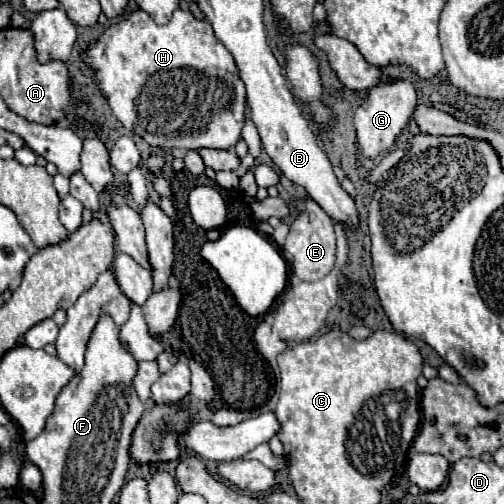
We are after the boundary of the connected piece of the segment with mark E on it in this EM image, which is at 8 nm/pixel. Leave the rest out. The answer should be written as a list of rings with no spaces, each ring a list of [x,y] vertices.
[[[294,200],[296,218],[290,224],[290,234],[284,244],[284,256],[290,262],[290,270],[300,280],[320,280],[324,278],[336,264],[336,234],[330,216],[312,200]]]

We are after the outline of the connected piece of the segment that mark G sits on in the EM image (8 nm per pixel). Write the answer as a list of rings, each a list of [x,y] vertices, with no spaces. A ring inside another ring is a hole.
[[[396,78],[392,82],[380,82],[378,86],[370,88],[368,98],[354,112],[354,126],[358,132],[360,152],[370,160],[376,160],[378,156],[386,154],[392,148],[392,144],[396,142],[398,134],[406,128],[414,106],[416,106],[416,88],[408,78]]]

